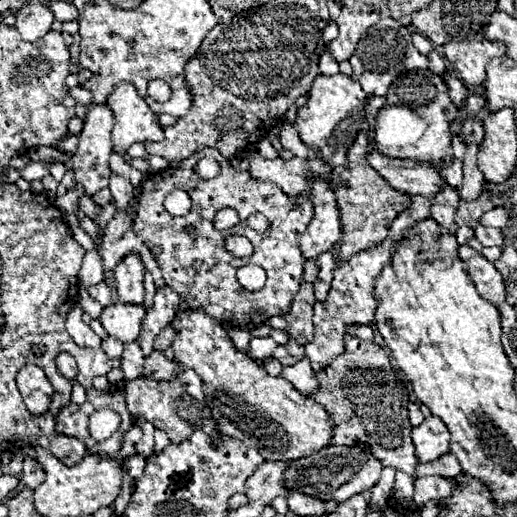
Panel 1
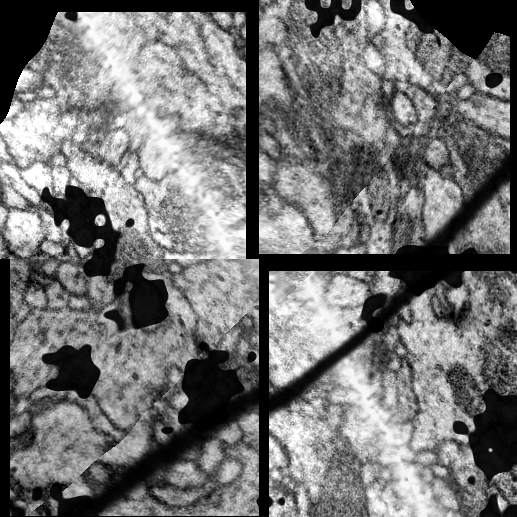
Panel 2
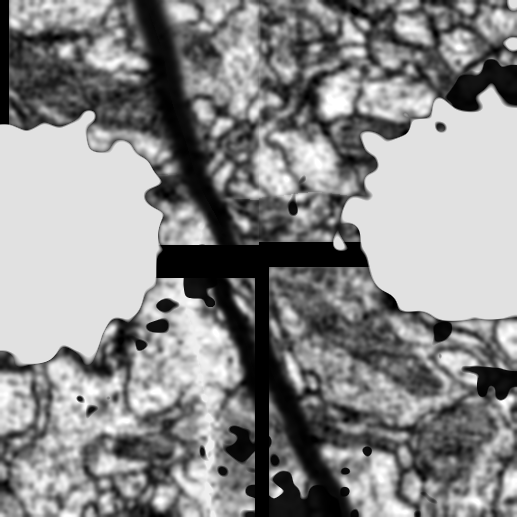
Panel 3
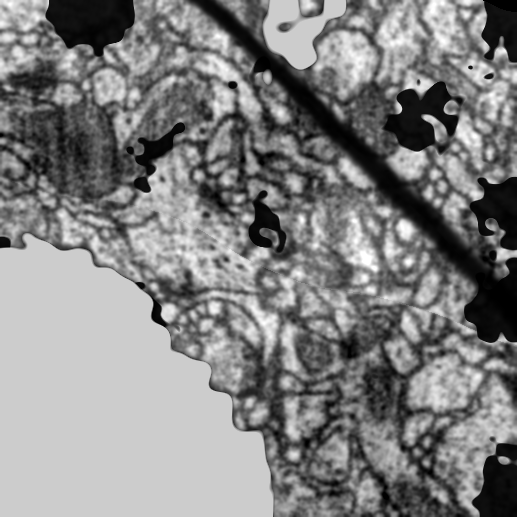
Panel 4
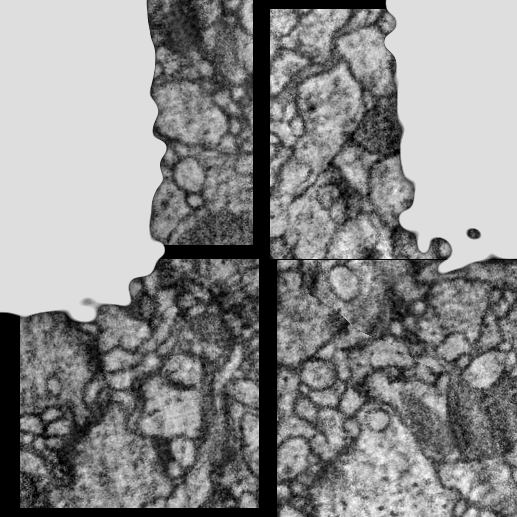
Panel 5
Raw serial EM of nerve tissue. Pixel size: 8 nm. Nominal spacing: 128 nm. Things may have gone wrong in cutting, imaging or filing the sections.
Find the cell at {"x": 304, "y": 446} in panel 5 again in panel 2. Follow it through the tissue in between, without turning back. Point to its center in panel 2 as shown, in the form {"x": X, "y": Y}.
{"x": 345, "y": 292}

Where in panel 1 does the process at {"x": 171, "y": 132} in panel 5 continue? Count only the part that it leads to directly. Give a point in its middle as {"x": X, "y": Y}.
{"x": 68, "y": 492}

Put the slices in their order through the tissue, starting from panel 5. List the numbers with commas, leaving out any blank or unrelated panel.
5, 4, 3, 2, 1

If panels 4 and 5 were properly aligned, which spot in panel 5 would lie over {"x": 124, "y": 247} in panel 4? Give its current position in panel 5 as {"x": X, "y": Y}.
{"x": 460, "y": 506}

